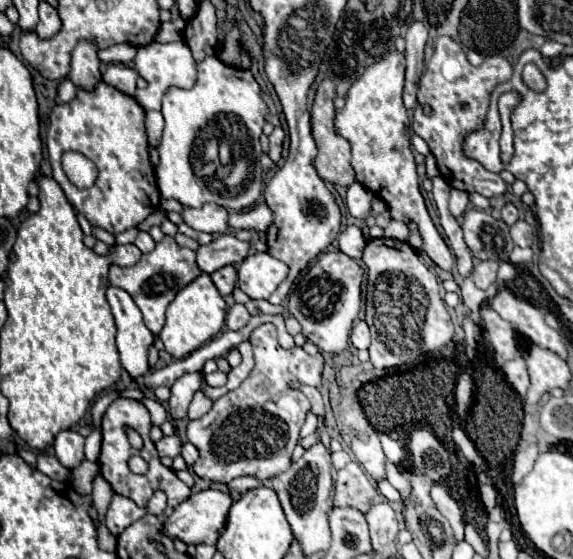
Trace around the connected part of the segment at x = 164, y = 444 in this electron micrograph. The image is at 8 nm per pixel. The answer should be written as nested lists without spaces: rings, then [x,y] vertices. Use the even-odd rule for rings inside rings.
[[[177,434],[165,436],[155,446],[159,450],[159,456],[171,456],[171,458],[175,458],[177,454],[181,454],[181,438]]]

